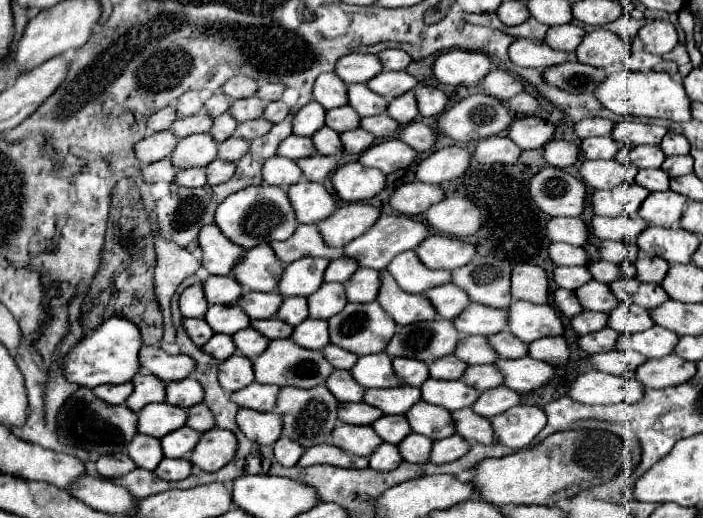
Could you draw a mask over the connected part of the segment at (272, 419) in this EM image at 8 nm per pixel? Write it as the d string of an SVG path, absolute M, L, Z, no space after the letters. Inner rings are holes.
M240 409L236 413L236 423L240 431L258 445L272 445L280 433L280 415L276 413L258 413L252 409Z

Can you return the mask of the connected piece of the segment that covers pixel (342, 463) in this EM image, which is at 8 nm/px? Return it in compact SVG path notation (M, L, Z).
M334 445L312 447L312 449L304 451L304 455L298 461L300 467L318 465L318 463L326 463L326 465L334 465L334 467L348 467L348 469L366 469L368 467L366 457L348 455L346 451L342 451L342 449L334 447Z

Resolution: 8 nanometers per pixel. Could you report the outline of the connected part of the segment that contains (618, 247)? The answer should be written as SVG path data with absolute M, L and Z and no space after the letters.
M600 241L600 259L620 265L626 261L628 245L624 241Z

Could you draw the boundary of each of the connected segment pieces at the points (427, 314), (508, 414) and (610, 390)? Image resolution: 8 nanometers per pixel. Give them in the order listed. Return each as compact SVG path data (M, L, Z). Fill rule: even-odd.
M380 271L380 291L376 301L398 325L436 319L436 311L428 303L428 299L424 299L424 295L412 295L400 291L400 287L396 285L396 281L388 271Z
M516 405L504 411L502 415L496 415L490 419L496 441L518 451L544 429L546 425L546 413L540 407L530 405Z
M586 371L578 375L570 387L568 395L572 401L582 405L610 405L610 403L636 403L642 399L644 387L632 377L618 377L600 371Z

